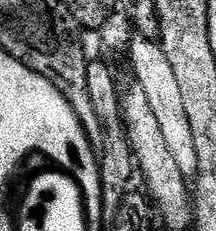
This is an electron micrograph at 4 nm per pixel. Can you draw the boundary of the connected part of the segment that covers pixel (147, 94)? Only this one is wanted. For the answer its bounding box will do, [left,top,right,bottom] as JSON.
[130,35,197,167]

